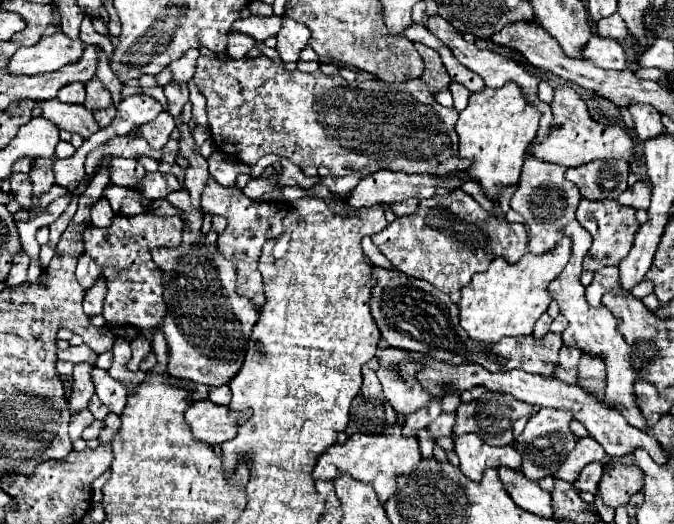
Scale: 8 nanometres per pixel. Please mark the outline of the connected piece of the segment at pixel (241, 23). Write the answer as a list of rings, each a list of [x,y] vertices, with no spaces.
[[[248,16],[244,20],[236,20],[232,24],[232,30],[240,30],[250,34],[256,40],[266,40],[268,36],[276,36],[278,30],[282,26],[282,18],[278,16],[270,16],[270,18],[256,18],[256,16]]]

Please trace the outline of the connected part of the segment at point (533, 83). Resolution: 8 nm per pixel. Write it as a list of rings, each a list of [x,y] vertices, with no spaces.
[[[430,16],[426,28],[428,28],[436,38],[440,38],[440,40],[454,52],[454,56],[456,56],[468,70],[476,72],[476,74],[484,80],[484,84],[486,84],[488,88],[492,88],[492,86],[494,86],[494,88],[504,86],[504,82],[516,82],[516,84],[524,90],[524,94],[528,96],[528,100],[542,112],[542,120],[540,120],[538,136],[544,138],[544,136],[548,134],[548,130],[550,130],[550,122],[552,122],[552,112],[550,112],[550,106],[548,106],[548,104],[544,104],[544,102],[538,100],[538,96],[536,96],[538,80],[536,80],[534,76],[530,76],[520,64],[516,64],[516,62],[510,60],[510,58],[504,58],[504,56],[500,56],[500,54],[496,54],[496,52],[490,52],[490,50],[478,50],[476,44],[468,44],[468,42],[462,38],[462,34],[460,34],[458,30],[454,30],[454,26],[448,24],[448,22],[446,22],[444,18],[440,18],[440,16]]]

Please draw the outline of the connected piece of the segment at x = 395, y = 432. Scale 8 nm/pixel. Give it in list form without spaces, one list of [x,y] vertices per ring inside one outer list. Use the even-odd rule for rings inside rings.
[[[398,414],[398,422],[394,422],[392,426],[386,426],[380,434],[368,436],[368,434],[356,432],[344,444],[330,446],[318,458],[318,464],[312,472],[312,478],[314,480],[334,480],[336,474],[346,472],[356,480],[372,484],[380,502],[386,502],[396,490],[396,476],[410,474],[414,470],[414,466],[422,460],[416,434],[410,434],[410,436],[402,434],[402,426],[404,426],[404,416]]]

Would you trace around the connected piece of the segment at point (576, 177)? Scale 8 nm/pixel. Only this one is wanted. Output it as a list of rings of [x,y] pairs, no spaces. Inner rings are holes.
[[[614,158],[612,162],[588,162],[584,166],[568,168],[566,178],[580,188],[580,196],[588,200],[616,200],[626,188],[630,168],[626,162]]]

